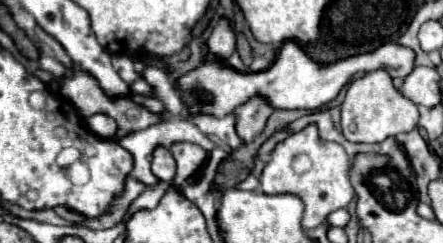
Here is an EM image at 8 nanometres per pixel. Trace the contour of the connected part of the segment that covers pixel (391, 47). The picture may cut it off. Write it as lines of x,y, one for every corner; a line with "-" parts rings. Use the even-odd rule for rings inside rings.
286,41
278,53
278,59
272,63
270,69
258,71
258,73
240,73
226,65
224,61
206,61
194,71
186,73
184,77
178,79
178,89
182,93
182,99
186,101
190,111
202,109
204,113
210,113
214,117
224,117
232,113
236,107
246,103
252,95
262,95
264,99
270,101
276,109
320,109
332,99
338,97
340,89
358,73
358,71
376,71
376,69
398,69
398,77
406,77
414,69
414,59
416,53
410,47
398,45
398,43
384,43
376,51
370,51
348,59
340,59
334,63
318,63
314,61
296,41
-
200,87
202,91
214,95
214,103
200,105
192,89

